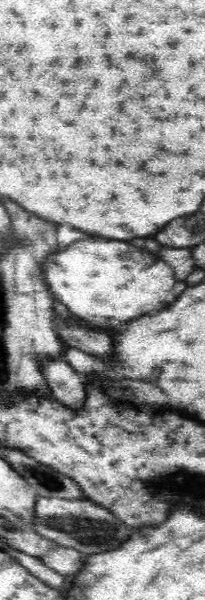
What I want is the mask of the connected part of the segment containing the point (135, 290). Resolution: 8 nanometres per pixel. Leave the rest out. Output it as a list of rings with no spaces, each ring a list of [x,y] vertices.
[[[95,238],[52,252],[44,264],[44,280],[52,299],[63,303],[75,320],[81,318],[91,328],[123,326],[127,320],[159,310],[175,286],[171,266],[147,250],[139,250],[133,244],[119,240]]]

